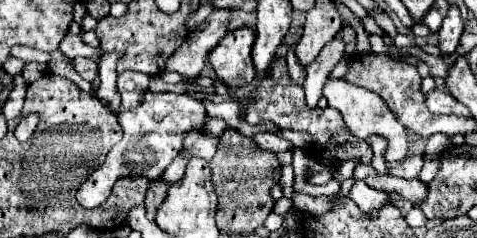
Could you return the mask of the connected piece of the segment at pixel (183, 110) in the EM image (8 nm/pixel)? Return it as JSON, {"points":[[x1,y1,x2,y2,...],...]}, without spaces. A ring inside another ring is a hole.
{"points":[[147,89,137,109,121,111,117,117,119,125,123,127,121,145,115,145,109,151,105,163,95,169,79,187,77,201,83,207,99,207,109,197,113,183,123,175,145,175,147,179,161,177,169,163,181,153,187,133,203,127,203,123,207,121,207,111,203,103,193,97,179,93,153,93]]}

